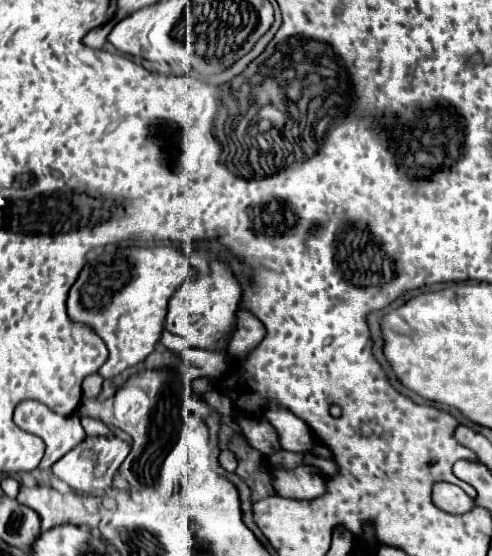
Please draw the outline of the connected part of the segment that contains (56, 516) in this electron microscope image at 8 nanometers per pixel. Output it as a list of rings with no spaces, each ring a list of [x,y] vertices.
[[[34,486],[34,488],[24,488],[20,490],[18,498],[20,504],[32,508],[34,512],[38,512],[40,520],[42,520],[42,530],[52,530],[56,526],[62,524],[74,524],[74,526],[86,526],[86,528],[100,528],[102,536],[104,536],[104,520],[116,520],[112,510],[100,510],[100,502],[98,498],[80,498],[74,492],[70,494],[60,494],[54,488],[46,488],[46,486]]]

